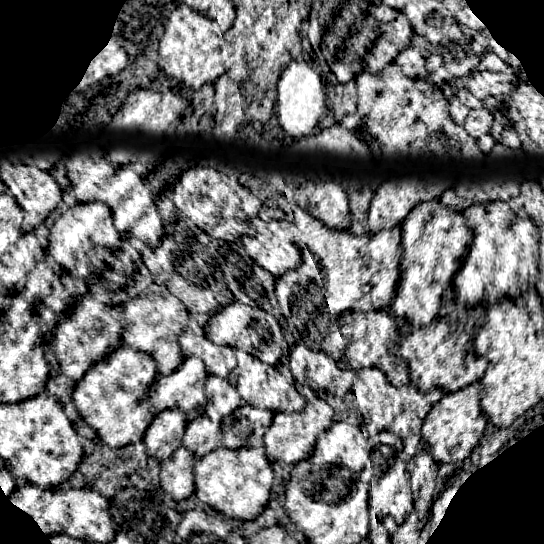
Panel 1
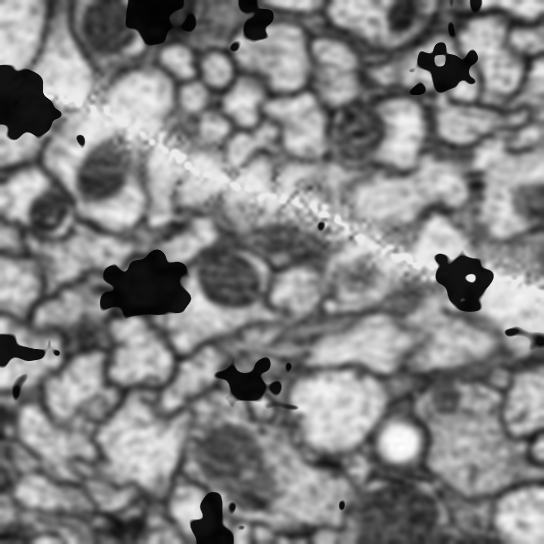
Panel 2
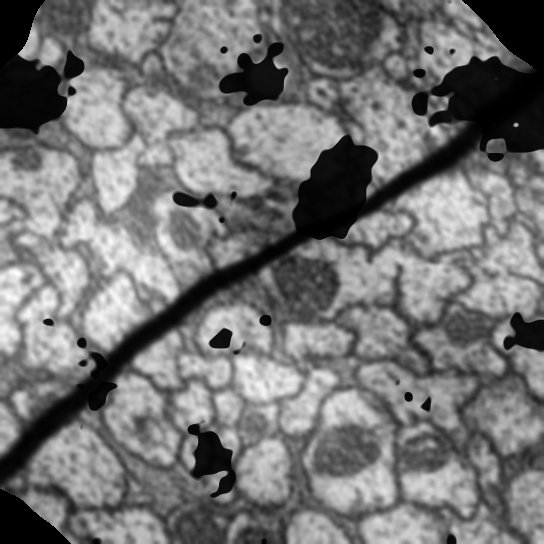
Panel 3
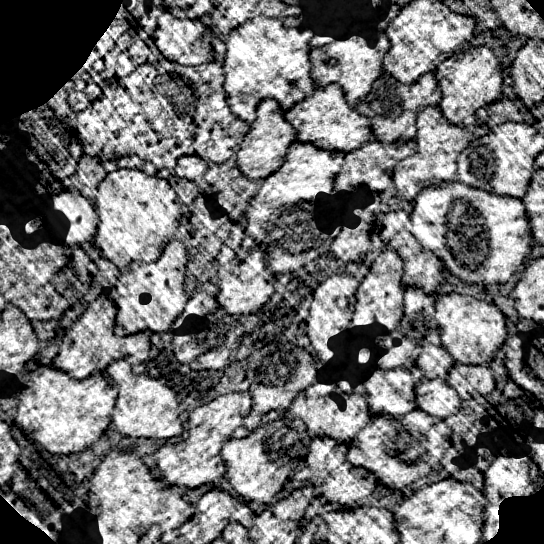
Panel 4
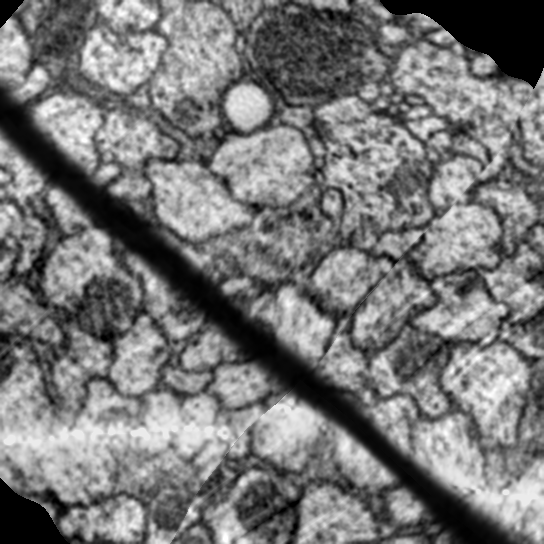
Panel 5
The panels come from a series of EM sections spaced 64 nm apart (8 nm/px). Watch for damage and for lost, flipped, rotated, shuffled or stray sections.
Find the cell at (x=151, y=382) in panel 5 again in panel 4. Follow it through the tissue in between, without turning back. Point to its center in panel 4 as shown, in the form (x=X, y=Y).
(x=322, y=409)

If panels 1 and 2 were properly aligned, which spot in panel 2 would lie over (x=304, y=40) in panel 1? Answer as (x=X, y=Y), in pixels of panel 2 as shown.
(x=428, y=475)

